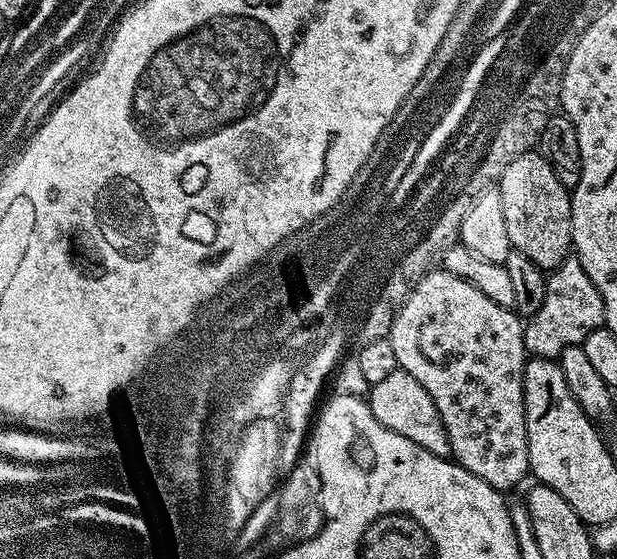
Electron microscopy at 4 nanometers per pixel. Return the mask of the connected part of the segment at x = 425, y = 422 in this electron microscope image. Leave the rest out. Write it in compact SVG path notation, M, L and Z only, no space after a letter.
M397 370L388 373L384 381L369 384L368 402L372 409L372 417L384 425L384 429L392 429L392 433L400 433L400 437L408 437L408 441L416 441L420 449L428 449L428 453L450 455L448 433L444 429L444 421L440 417L440 409L436 409L436 401L428 397L428 389L416 381L407 371Z

